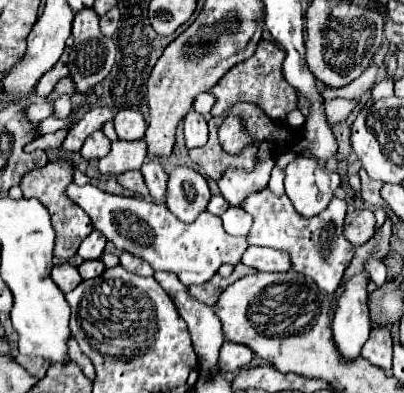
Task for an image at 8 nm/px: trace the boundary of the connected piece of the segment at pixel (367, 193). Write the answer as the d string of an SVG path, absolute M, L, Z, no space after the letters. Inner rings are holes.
M360 170L360 178L362 178L362 188L360 188L362 200L368 202L368 204L374 204L374 206L382 206L382 208L386 208L386 206L384 206L384 200L380 200L380 196L378 196L382 184L376 182L376 180L372 180L372 178L368 178L368 174L366 174L364 170Z

